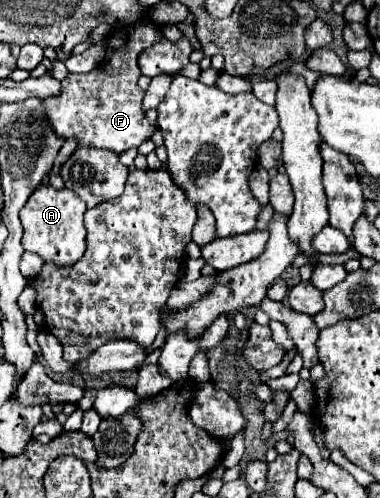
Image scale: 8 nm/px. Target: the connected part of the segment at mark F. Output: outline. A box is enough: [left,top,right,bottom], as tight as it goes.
[41,19,163,153]

